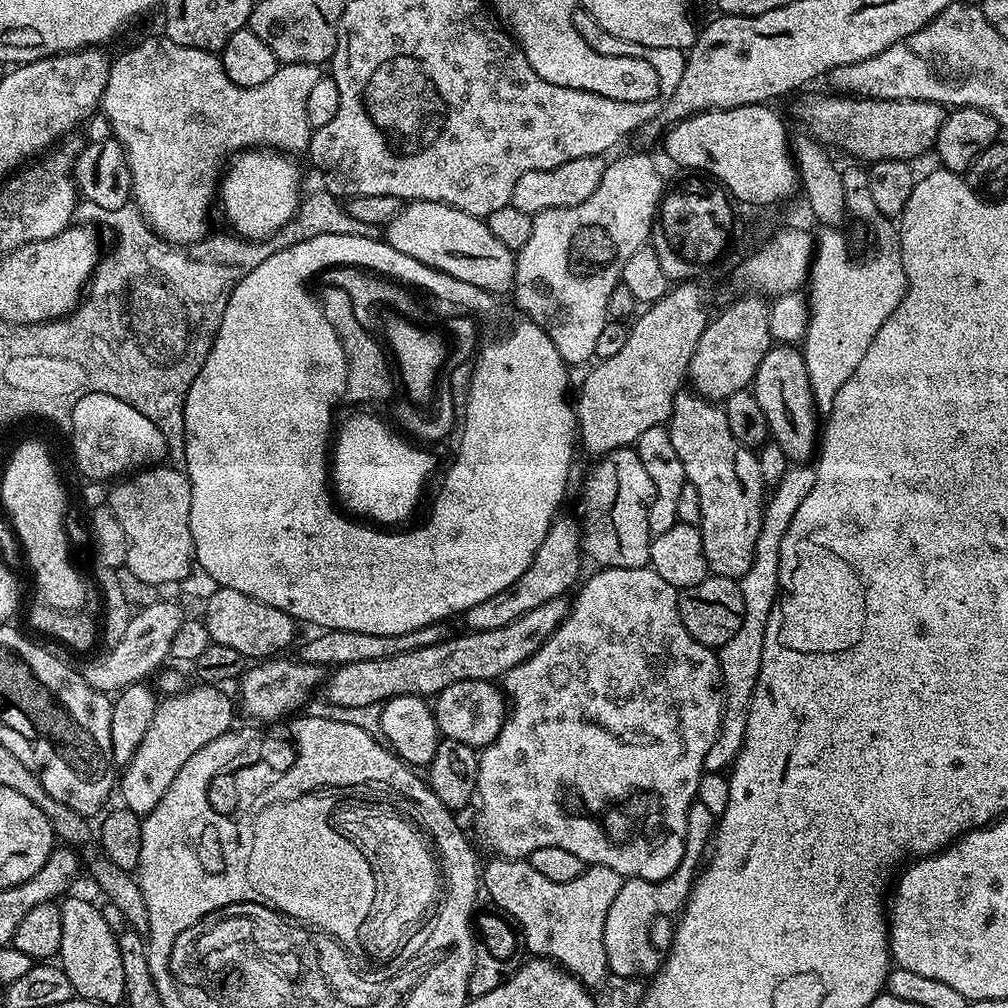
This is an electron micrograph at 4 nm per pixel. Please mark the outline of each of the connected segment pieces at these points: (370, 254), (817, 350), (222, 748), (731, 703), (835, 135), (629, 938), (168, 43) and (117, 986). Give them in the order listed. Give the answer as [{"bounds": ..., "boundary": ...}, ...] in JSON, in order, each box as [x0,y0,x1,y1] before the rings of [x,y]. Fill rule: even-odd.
[{"bounds":[297,234,494,313],"boundary":[[[318,234],[318,238],[306,238],[297,245],[300,248],[324,248],[324,262],[350,260],[351,264],[372,264],[372,268],[380,268],[380,272],[392,272],[392,276],[400,276],[400,280],[412,280],[412,284],[420,284],[425,294],[436,299],[433,301],[444,306],[458,307],[463,313],[482,310],[494,300],[493,293],[478,286],[470,286],[470,282],[462,282],[462,278],[450,278],[450,274],[434,270],[426,266],[426,262],[418,262],[418,258],[410,258],[410,254],[401,254],[385,239],[362,238],[358,234]]]},{"bounds":[802,167,908,414],"boundary":[[[863,167],[843,169],[846,212],[849,217],[857,216],[872,227],[876,235],[876,253],[865,260],[859,260],[848,253],[848,240],[835,227],[828,226],[814,244],[812,271],[806,281],[808,301],[808,329],[802,341],[806,370],[816,399],[816,411],[820,414],[831,412],[834,394],[842,390],[842,382],[858,370],[862,354],[870,350],[874,334],[898,310],[908,279],[902,266],[898,232],[893,221],[883,216],[870,198],[870,182]]]},{"bounds":[134,730,254,998],"boundary":[[[239,730],[222,734],[214,738],[214,742],[206,742],[206,746],[178,770],[178,778],[170,782],[170,790],[166,790],[162,802],[141,819],[141,856],[134,875],[140,884],[142,898],[146,898],[150,978],[154,978],[154,986],[158,986],[162,998],[167,976],[164,963],[168,961],[172,936],[179,934],[182,922],[193,925],[211,912],[224,908],[224,900],[230,900],[229,896],[220,896],[220,860],[224,860],[228,852],[216,848],[216,840],[228,840],[228,824],[223,824],[220,816],[212,816],[212,808],[206,807],[206,777],[212,776],[212,768],[220,768],[221,762],[232,760],[230,754],[252,743],[254,736]]]},{"bounds":[704,466,816,773],"boundary":[[[792,466],[771,489],[764,505],[764,517],[758,530],[758,542],[754,550],[754,562],[750,562],[750,570],[740,577],[738,583],[742,590],[744,617],[742,626],[738,626],[738,634],[730,638],[718,649],[720,657],[720,682],[724,690],[724,717],[720,720],[720,729],[714,738],[714,746],[710,746],[704,759],[705,773],[720,772],[731,769],[736,755],[742,750],[742,742],[746,738],[746,718],[750,714],[750,702],[754,694],[754,686],[758,682],[758,670],[762,666],[762,642],[766,642],[766,622],[770,622],[772,607],[780,591],[780,547],[782,538],[794,518],[794,510],[802,506],[806,494],[814,490],[816,469],[812,466]]]},{"bounds":[796,94,946,162],"boundary":[[[831,94],[832,96],[808,96],[796,108],[796,116],[801,120],[803,127],[812,136],[816,137],[821,144],[831,146],[833,149],[841,148],[844,152],[849,152],[852,156],[864,160],[860,162],[871,162],[873,160],[907,160],[915,161],[915,156],[920,156],[923,152],[931,153],[936,147],[936,139],[938,138],[938,130],[942,130],[942,122],[946,115],[946,108],[943,104],[935,104],[929,100],[874,100],[871,98],[849,98],[844,94]]]},{"bounds":[602,834,706,978],"boundary":[[[695,834],[689,835],[682,847],[684,857],[680,865],[676,869],[673,867],[664,880],[643,880],[640,876],[625,879],[610,910],[606,910],[606,930],[602,930],[602,942],[606,946],[611,975],[648,978],[659,972],[665,953],[672,947],[674,921],[688,899],[706,852],[706,844],[704,848],[703,842]]]},{"bounds":[100,34,322,246],"boundary":[[[163,34],[148,36],[141,44],[136,44],[133,48],[126,49],[120,57],[115,57],[110,66],[110,74],[106,78],[106,88],[100,99],[100,108],[109,122],[111,135],[124,147],[124,155],[128,157],[128,165],[132,171],[134,204],[136,200],[141,214],[148,219],[147,227],[155,232],[160,239],[167,240],[173,246],[196,244],[208,232],[208,207],[211,204],[213,207],[214,197],[218,192],[218,181],[229,157],[250,148],[271,148],[285,154],[303,153],[309,142],[312,141],[314,131],[306,118],[306,97],[310,95],[312,87],[318,83],[320,75],[322,75],[322,68],[318,64],[280,64],[276,73],[267,82],[262,82],[262,86],[243,88],[234,82],[230,82],[230,78],[226,78],[226,70],[222,66],[217,53],[198,50],[190,46],[178,46],[178,42],[168,39]]]},{"bounds":[58,895,126,1006],"boundary":[[[69,895],[68,901],[60,904],[62,914],[62,946],[58,953],[58,963],[63,968],[66,978],[70,978],[70,986],[73,993],[81,1000],[93,1000],[101,1006],[121,1003],[124,1000],[124,987],[126,986],[126,974],[122,974],[122,954],[117,933],[112,933],[108,920],[88,900],[80,896]]]}]

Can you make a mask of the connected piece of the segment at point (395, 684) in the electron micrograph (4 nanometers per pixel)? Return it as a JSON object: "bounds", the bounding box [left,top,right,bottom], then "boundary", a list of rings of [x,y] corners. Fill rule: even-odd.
{"bounds":[322,596,570,706],"boundary":[[[564,596],[554,598],[550,602],[542,602],[542,606],[534,606],[522,618],[514,618],[506,626],[498,626],[498,630],[482,630],[481,632],[465,631],[465,636],[449,635],[447,640],[434,646],[422,646],[418,650],[410,650],[410,654],[394,654],[394,658],[377,658],[375,662],[350,662],[346,666],[335,669],[322,685],[323,699],[334,706],[370,706],[383,705],[385,700],[395,696],[422,696],[435,698],[446,686],[454,686],[454,682],[467,680],[499,681],[514,666],[526,662],[541,646],[558,630],[561,622],[567,618],[570,604]]]}

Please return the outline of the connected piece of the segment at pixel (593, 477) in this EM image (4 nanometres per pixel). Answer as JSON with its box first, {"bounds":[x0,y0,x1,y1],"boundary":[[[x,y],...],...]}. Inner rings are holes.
{"bounds":[580,447,654,568],"boundary":[[[635,447],[619,448],[609,452],[607,456],[597,459],[584,484],[584,493],[580,496],[580,535],[582,552],[600,568],[646,568],[650,564],[650,546],[652,531],[648,529],[648,507],[654,498],[654,482],[650,482],[650,474],[646,474],[646,466],[642,466],[642,458],[638,458]]]}

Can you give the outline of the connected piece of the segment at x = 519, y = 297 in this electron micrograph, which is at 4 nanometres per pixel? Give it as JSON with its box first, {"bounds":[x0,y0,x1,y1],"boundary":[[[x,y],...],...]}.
{"bounds":[514,152,666,366],"boundary":[[[632,152],[629,156],[618,157],[613,164],[611,161],[605,167],[598,190],[594,190],[594,194],[590,194],[590,198],[586,198],[586,202],[578,202],[578,206],[570,206],[569,208],[547,208],[545,212],[537,212],[533,215],[530,239],[527,240],[526,246],[522,246],[519,252],[515,253],[516,283],[514,285],[514,297],[516,296],[516,300],[514,300],[514,304],[525,316],[530,317],[532,323],[537,324],[547,334],[550,342],[554,342],[554,346],[558,350],[560,357],[564,359],[565,364],[575,366],[575,364],[585,363],[584,365],[587,365],[595,357],[598,334],[602,334],[602,326],[607,324],[610,319],[607,303],[611,298],[611,294],[614,293],[614,288],[622,282],[620,275],[626,266],[626,261],[630,259],[630,254],[634,254],[634,250],[643,248],[649,243],[665,188],[666,183],[664,184],[663,178],[660,177],[660,172],[656,169],[655,162],[650,157],[643,156],[640,152]]]}

